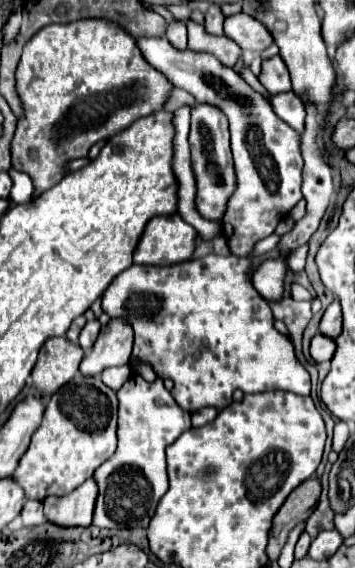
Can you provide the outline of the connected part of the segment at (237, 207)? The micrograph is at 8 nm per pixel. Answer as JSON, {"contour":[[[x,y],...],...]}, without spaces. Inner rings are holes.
{"contour":[[[153,36],[153,38],[135,38],[137,48],[141,50],[143,58],[159,70],[171,84],[177,88],[187,90],[197,98],[197,102],[209,102],[215,104],[217,108],[223,108],[223,112],[229,118],[229,130],[231,130],[231,152],[233,152],[233,162],[235,162],[235,178],[237,178],[237,188],[231,194],[227,202],[227,210],[223,216],[223,234],[229,246],[229,252],[233,256],[245,256],[245,252],[253,252],[255,244],[261,240],[261,236],[273,234],[275,226],[293,210],[293,206],[303,198],[301,194],[301,168],[303,168],[303,158],[299,152],[299,132],[295,132],[291,126],[287,126],[283,120],[279,120],[271,108],[271,104],[257,94],[239,74],[235,74],[231,68],[223,68],[219,60],[207,54],[195,54],[195,52],[177,52],[165,36]]]}

